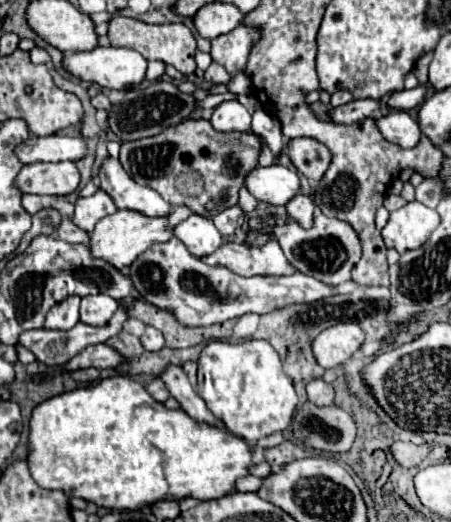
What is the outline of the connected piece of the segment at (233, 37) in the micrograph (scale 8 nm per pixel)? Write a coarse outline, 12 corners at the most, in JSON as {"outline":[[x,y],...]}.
{"outline":[[238,26],[214,38],[210,54],[228,74],[244,72],[260,32]]}

